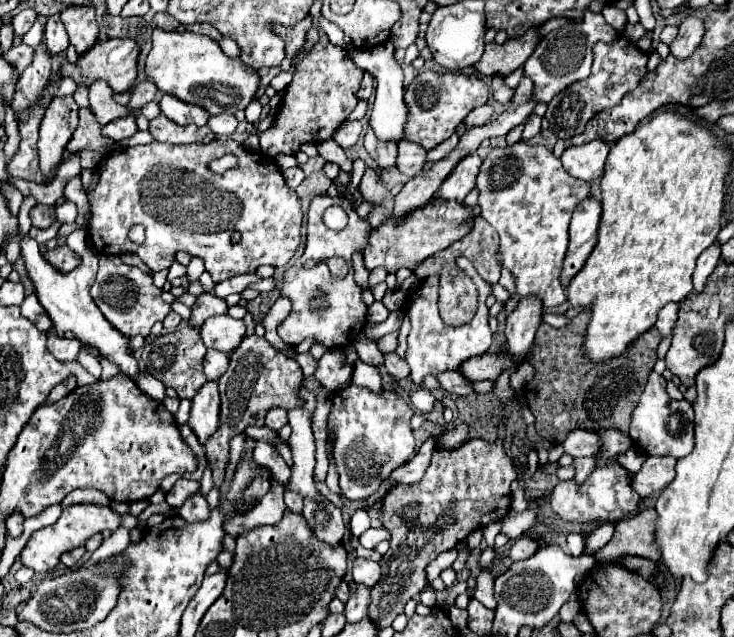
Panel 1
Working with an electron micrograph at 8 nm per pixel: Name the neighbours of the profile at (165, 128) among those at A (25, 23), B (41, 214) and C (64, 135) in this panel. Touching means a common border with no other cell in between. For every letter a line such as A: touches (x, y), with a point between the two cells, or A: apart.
A: apart
B: apart
C: apart

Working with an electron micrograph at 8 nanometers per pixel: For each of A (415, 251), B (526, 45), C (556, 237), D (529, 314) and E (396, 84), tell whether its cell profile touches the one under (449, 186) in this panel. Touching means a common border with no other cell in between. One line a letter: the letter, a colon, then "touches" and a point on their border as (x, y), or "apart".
A: touches (448, 200)
B: apart
C: touches (478, 173)
D: apart
E: apart

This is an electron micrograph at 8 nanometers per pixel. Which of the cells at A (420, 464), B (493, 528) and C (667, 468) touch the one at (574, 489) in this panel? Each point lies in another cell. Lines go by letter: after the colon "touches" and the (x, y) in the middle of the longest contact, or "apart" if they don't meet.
A: apart
B: apart
C: touches (632, 488)

